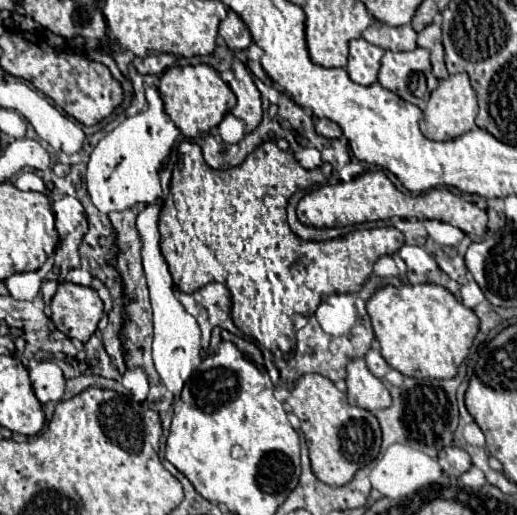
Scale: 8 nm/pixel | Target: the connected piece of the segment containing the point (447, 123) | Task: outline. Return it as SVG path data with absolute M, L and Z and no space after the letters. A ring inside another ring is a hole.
M466 73L450 75L448 79L442 79L440 85L430 95L430 101L422 119L422 133L432 141L452 141L474 129L476 115L478 115L476 91L472 89L468 75Z

